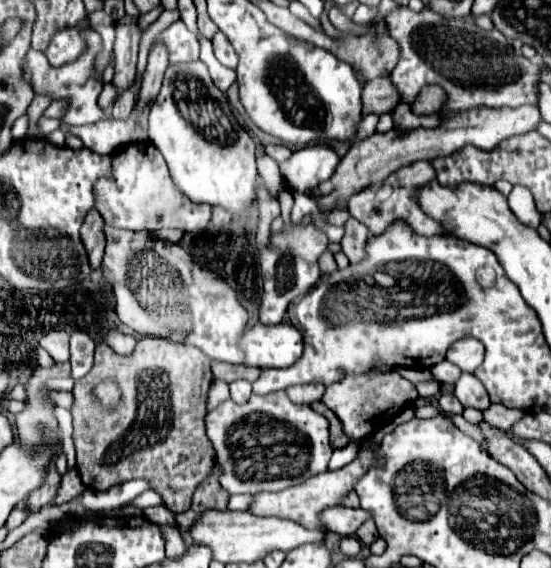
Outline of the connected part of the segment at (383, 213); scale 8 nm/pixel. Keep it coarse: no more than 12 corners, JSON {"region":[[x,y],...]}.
{"region":[[426,160],[402,166],[348,200],[372,236],[396,220],[418,236],[450,236],[418,204],[436,172]]}

